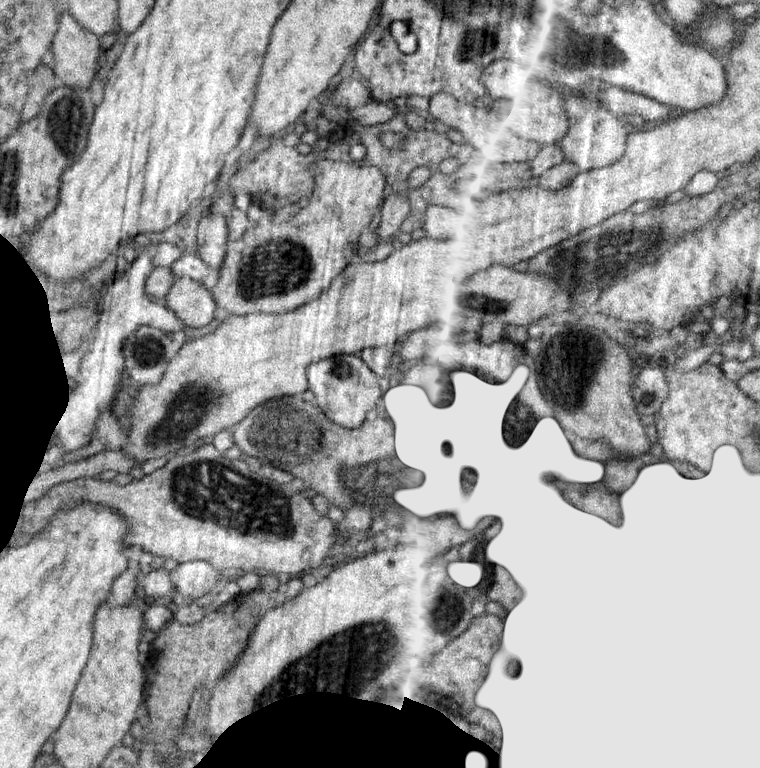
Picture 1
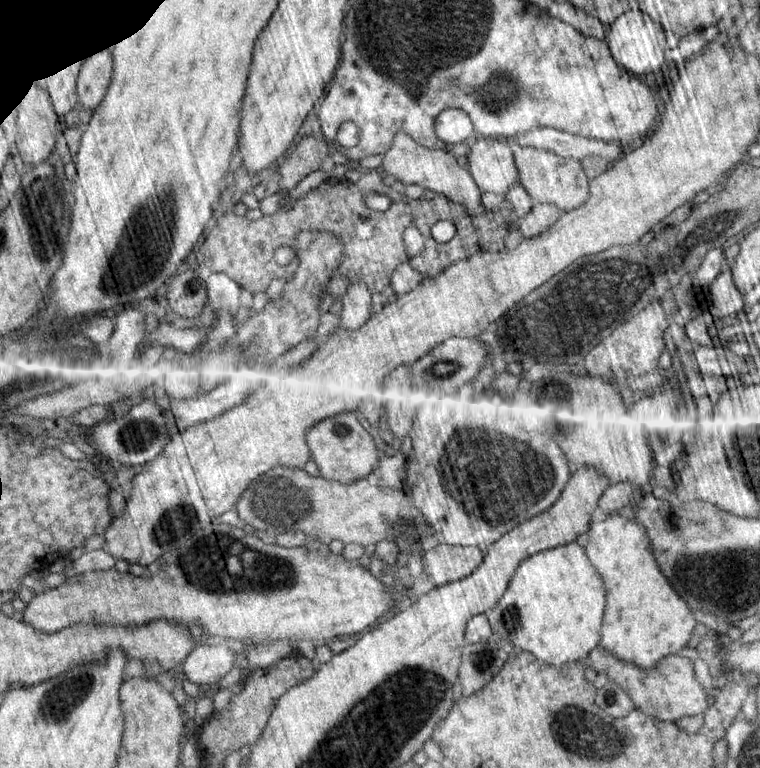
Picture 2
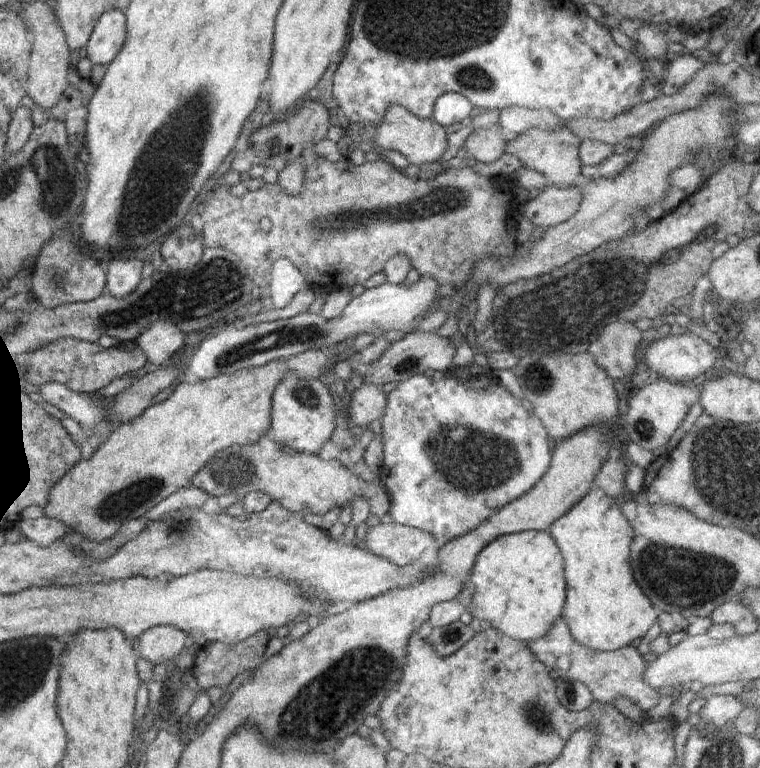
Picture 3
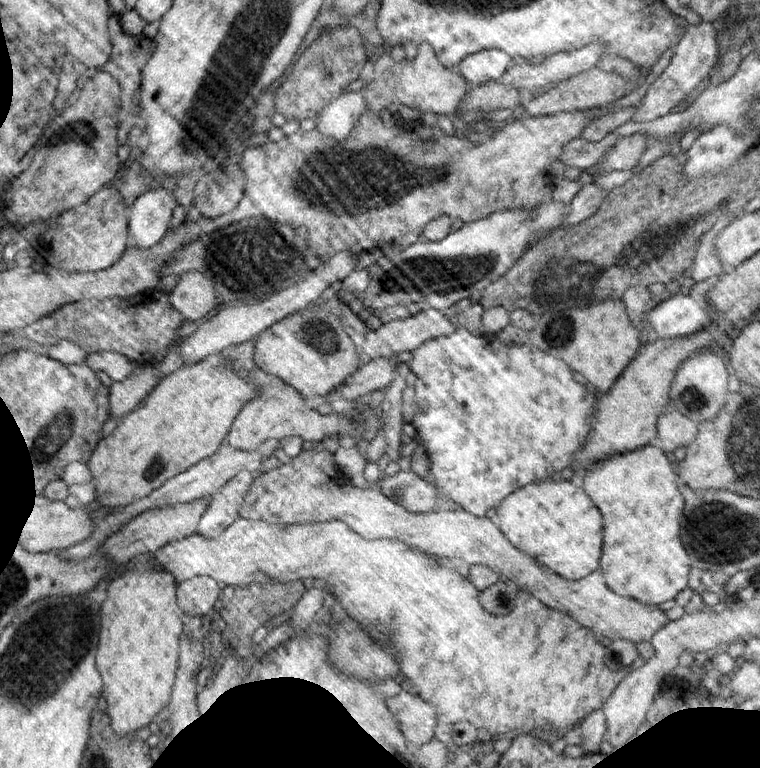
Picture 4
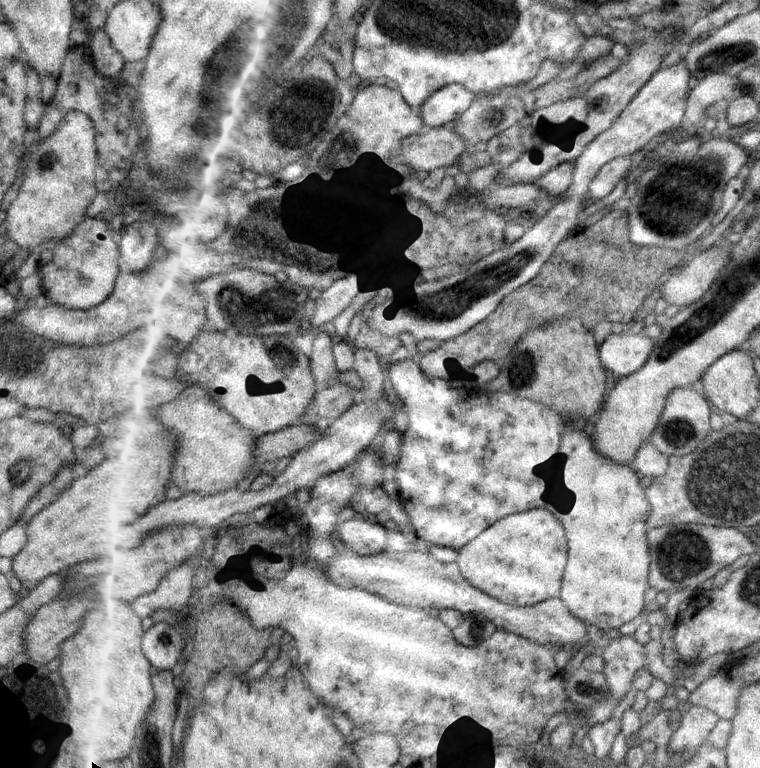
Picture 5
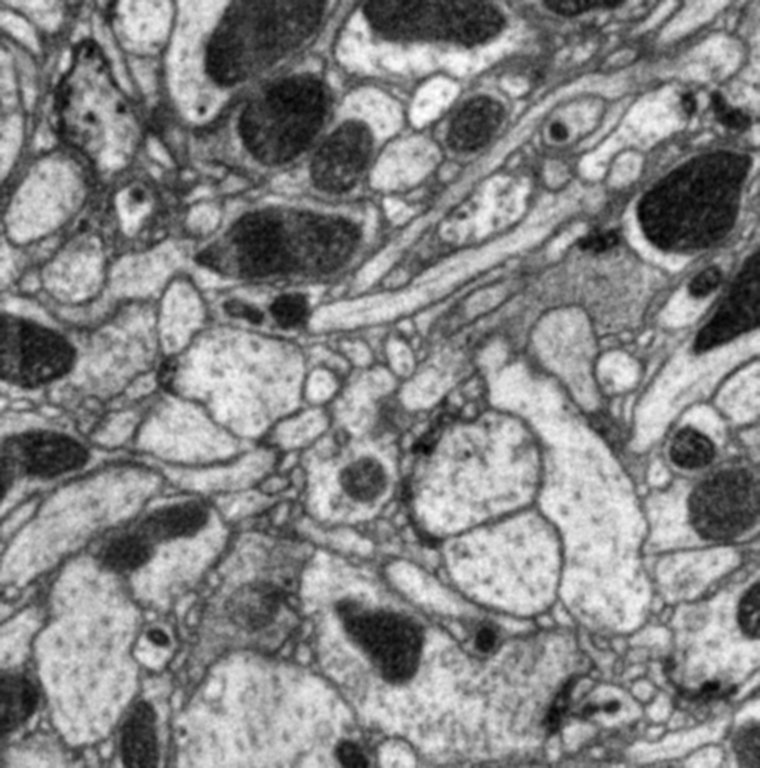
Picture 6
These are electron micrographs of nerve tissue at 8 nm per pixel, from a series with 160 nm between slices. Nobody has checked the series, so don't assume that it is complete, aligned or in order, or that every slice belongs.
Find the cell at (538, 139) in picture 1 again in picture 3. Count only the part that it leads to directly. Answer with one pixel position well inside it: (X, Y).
(487, 145)

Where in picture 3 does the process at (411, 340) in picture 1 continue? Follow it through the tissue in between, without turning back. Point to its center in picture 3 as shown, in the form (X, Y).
(369, 404)

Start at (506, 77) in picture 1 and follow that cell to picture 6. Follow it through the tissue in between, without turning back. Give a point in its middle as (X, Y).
(434, 97)

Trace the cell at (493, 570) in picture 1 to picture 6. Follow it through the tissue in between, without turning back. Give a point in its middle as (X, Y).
(513, 566)

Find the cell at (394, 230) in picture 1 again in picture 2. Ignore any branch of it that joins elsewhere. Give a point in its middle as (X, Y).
(356, 310)

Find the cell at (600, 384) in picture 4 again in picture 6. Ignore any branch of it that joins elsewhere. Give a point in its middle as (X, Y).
(563, 343)

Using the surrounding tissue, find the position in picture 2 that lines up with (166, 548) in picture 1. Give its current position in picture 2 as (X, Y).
(189, 627)

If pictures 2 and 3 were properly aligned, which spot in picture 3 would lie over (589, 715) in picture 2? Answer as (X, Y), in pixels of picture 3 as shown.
(545, 701)

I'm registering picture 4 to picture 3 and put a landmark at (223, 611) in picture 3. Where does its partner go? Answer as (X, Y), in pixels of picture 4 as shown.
(258, 556)

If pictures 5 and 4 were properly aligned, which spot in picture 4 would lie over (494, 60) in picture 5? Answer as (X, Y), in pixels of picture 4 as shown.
(527, 19)

